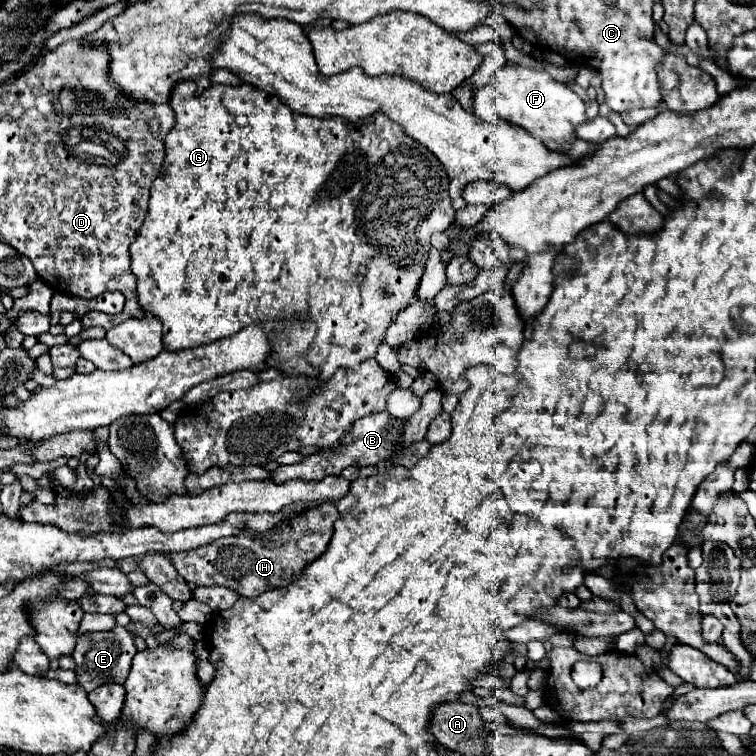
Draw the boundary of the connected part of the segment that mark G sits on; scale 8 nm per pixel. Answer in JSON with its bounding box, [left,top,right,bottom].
[130,82,456,380]

